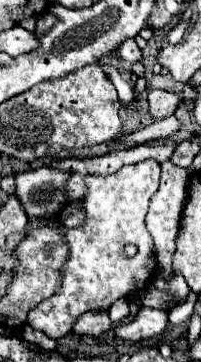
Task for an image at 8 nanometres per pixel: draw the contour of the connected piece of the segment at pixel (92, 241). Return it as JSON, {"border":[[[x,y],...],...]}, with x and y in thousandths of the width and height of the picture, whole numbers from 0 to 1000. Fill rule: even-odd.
{"border":[[[716,442],[607,459],[587,475],[537,486],[438,481],[418,503],[418,619],[388,630],[318,630],[308,641],[348,685],[348,707],[299,740],[308,785],[259,823],[139,862],[139,895],[269,939],[328,928],[358,912],[368,884],[418,862],[527,862],[577,829],[687,812],[697,801],[716,807],[756,779],[756,762],[786,751],[766,663],[736,646],[716,608],[746,547],[776,536],[796,508],[796,453],[776,442]],[[627,674],[667,674],[687,685],[667,713],[617,713],[607,691]]]}

